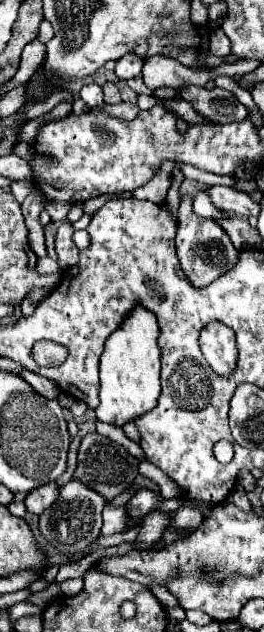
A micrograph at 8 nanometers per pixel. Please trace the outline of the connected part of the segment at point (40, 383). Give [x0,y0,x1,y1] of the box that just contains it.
[18,369,60,399]

